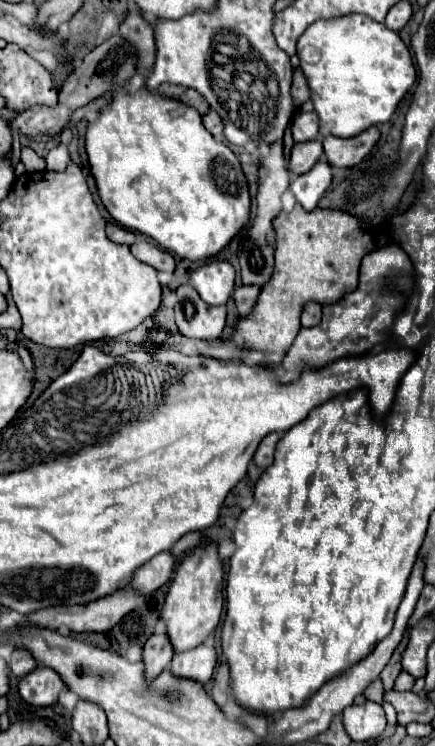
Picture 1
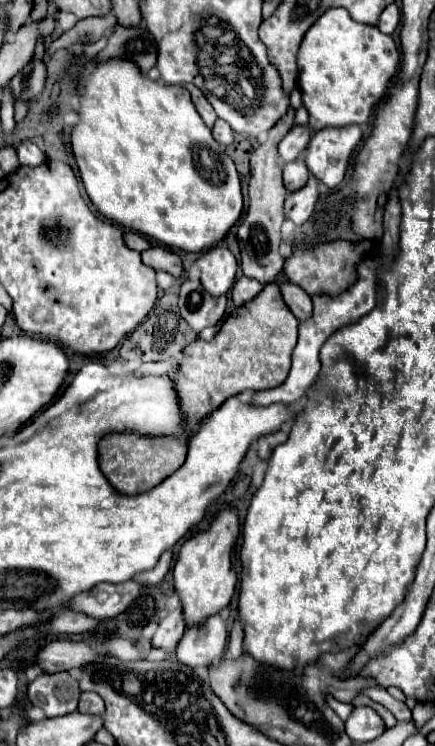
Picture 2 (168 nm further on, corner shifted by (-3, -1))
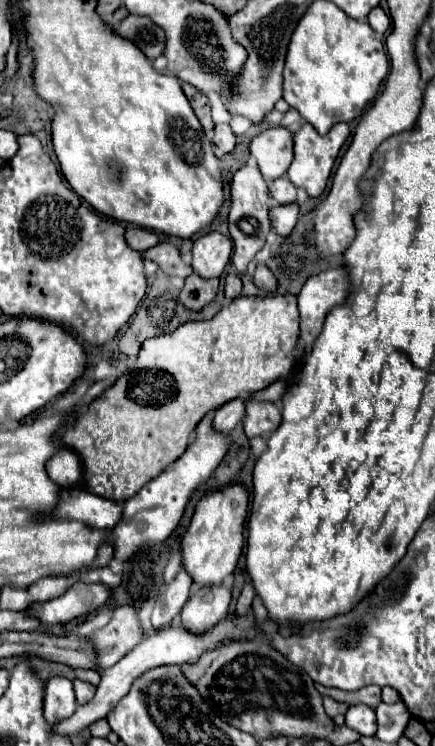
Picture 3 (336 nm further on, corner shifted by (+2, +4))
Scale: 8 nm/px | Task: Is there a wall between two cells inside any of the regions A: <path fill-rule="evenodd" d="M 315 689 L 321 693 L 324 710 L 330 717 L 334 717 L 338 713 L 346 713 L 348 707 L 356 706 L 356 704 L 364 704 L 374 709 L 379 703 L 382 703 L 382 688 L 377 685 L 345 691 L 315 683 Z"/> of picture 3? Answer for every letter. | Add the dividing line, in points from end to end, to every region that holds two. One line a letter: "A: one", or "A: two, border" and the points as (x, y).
A: two, border (322, 697), (329, 696), (348, 706)

